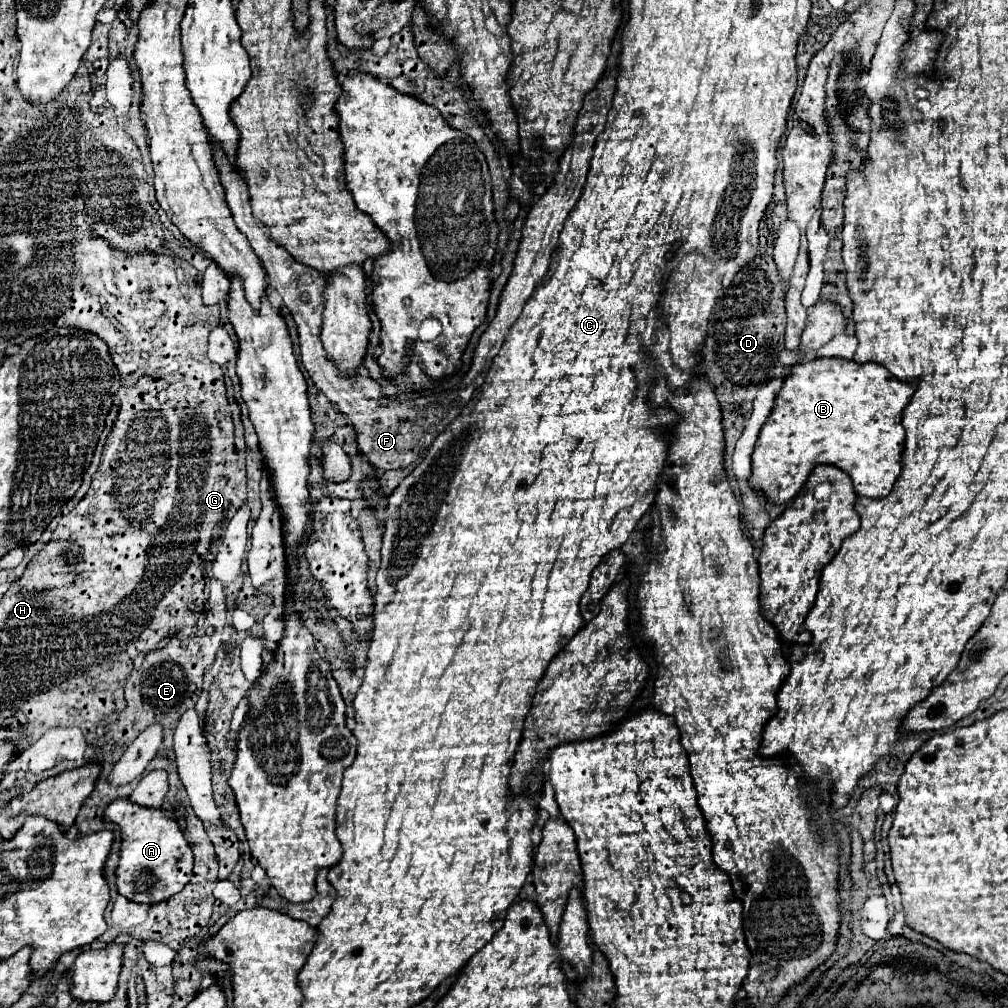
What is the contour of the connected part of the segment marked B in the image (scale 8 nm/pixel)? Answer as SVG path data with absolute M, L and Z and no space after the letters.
M818 357L798 363L784 379L782 391L776 395L774 409L758 435L752 453L750 487L762 493L770 503L784 505L792 501L804 487L808 475L816 465L834 465L850 475L854 491L860 497L886 497L902 469L904 427L900 415L914 393L914 383L902 383L878 363L858 365L854 361L836 357Z

